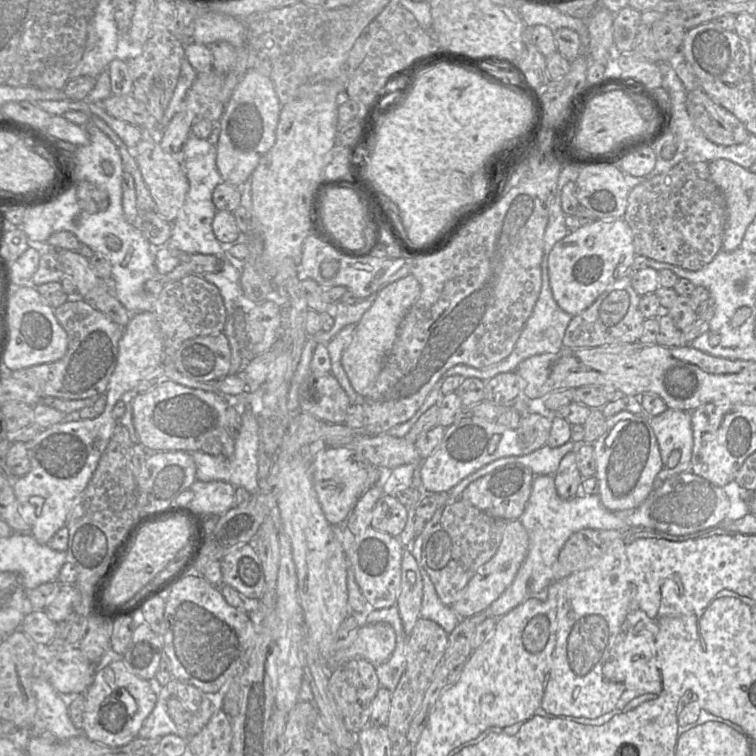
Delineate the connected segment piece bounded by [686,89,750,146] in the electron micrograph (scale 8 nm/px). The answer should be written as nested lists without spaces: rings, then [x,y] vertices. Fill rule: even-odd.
[[[702,89],[688,92],[686,108],[695,127],[718,145],[740,144],[750,135],[737,117],[714,102]]]

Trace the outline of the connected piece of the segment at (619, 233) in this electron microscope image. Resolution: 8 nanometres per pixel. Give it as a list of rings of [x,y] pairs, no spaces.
[[[623,218],[615,220],[599,220],[595,219],[591,224],[581,225],[575,231],[568,233],[564,238],[558,241],[552,248],[549,257],[548,257],[548,275],[550,287],[552,290],[553,298],[558,304],[558,306],[565,311],[566,313],[575,316],[585,309],[587,309],[607,288],[609,288],[613,283],[621,279],[626,274],[630,273],[630,268],[635,256],[634,247],[633,247],[633,236],[632,231],[628,224]]]

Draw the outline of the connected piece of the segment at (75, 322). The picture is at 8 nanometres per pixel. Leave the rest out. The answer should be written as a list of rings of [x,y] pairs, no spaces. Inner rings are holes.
[[[79,295],[69,297],[67,302],[54,309],[54,315],[68,336],[65,355],[53,363],[14,371],[12,378],[35,390],[40,397],[82,400],[105,394],[116,366],[118,344],[125,327],[113,322]]]

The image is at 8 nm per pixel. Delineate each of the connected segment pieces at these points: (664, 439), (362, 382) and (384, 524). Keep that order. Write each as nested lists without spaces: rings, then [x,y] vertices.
[[[667,408],[661,414],[652,416],[650,424],[659,444],[662,469],[655,477],[653,490],[636,508],[611,511],[602,504],[598,494],[578,494],[570,499],[562,499],[557,494],[553,475],[561,459],[567,453],[575,451],[578,444],[572,440],[559,447],[550,447],[545,444],[527,455],[496,459],[462,479],[447,492],[450,501],[460,499],[462,492],[470,483],[510,463],[522,464],[534,474],[529,499],[523,514],[518,519],[528,533],[528,553],[510,586],[483,611],[486,618],[499,619],[531,598],[546,600],[547,588],[556,581],[559,553],[568,538],[579,530],[585,528],[628,530],[651,527],[671,535],[683,536],[721,525],[723,521],[728,520],[726,517],[730,500],[724,489],[690,471],[693,449],[691,411]]]
[[[409,274],[385,287],[356,324],[351,343],[344,350],[341,362],[353,389],[359,395],[366,395],[373,386],[393,347],[402,320],[419,295],[420,284]]]
[[[382,495],[376,502],[371,527],[392,537],[399,537],[407,522],[407,509],[394,496]]]

